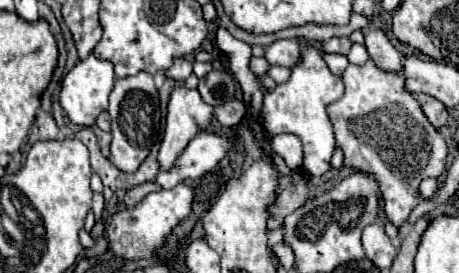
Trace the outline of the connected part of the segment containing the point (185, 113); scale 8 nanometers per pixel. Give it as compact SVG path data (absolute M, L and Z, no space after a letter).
M176 86L170 94L164 140L158 152L160 168L170 170L170 166L178 160L178 154L182 154L188 146L190 138L198 136L200 130L206 130L212 124L212 118L212 106L202 102L196 88Z

